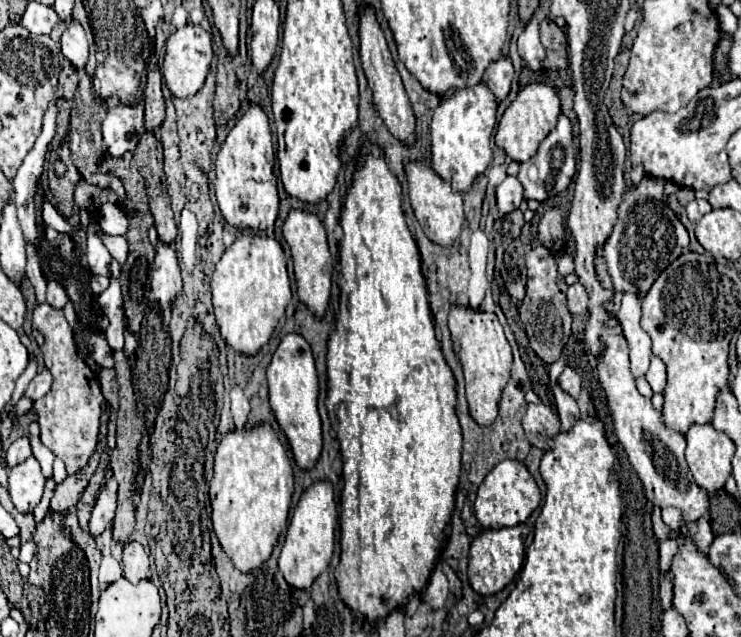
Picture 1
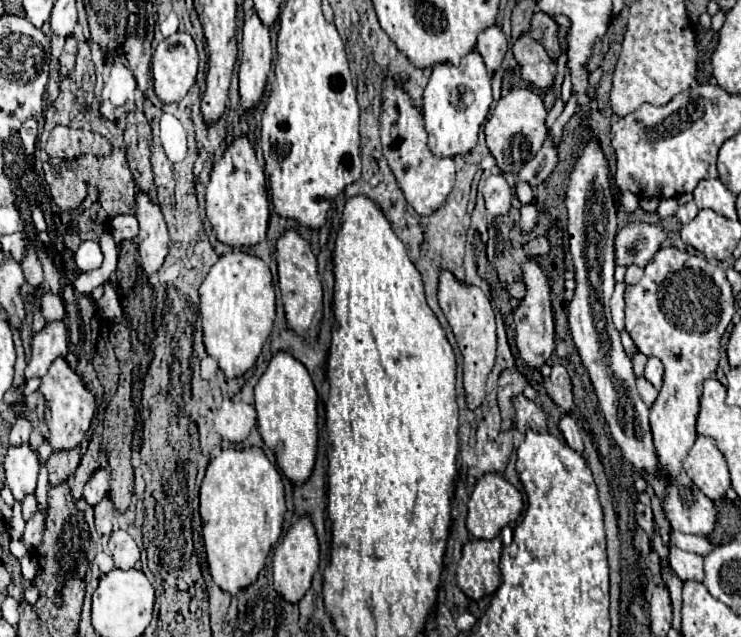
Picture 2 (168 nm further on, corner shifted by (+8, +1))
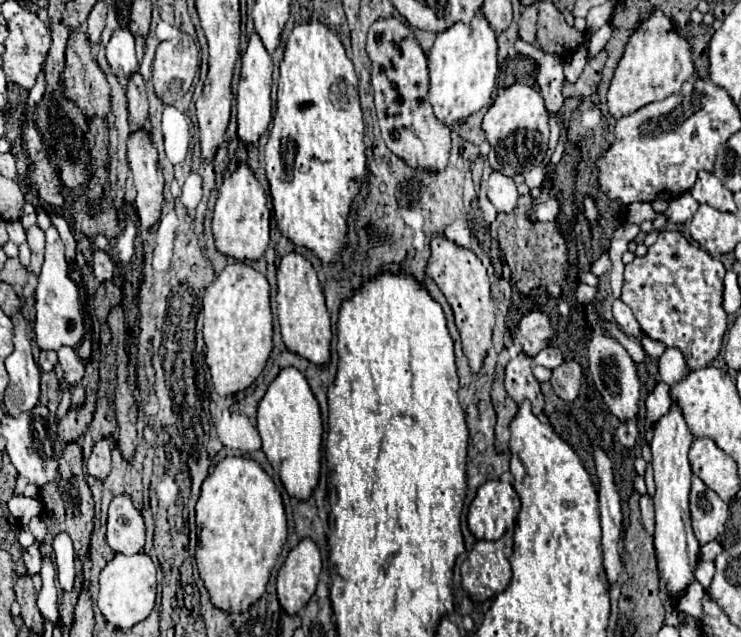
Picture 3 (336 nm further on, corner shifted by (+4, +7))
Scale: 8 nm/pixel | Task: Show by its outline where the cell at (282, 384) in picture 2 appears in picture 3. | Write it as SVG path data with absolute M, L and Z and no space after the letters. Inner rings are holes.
M283 368L269 384L263 400L259 402L257 430L263 440L261 450L265 452L273 470L279 474L287 494L297 500L307 500L319 482L323 424L319 404L305 376L297 368Z

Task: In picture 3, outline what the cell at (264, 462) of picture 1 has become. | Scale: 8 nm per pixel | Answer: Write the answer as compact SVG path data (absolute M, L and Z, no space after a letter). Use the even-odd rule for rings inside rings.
M227 456L203 482L195 516L199 530L195 560L213 606L223 612L245 612L265 594L271 570L287 540L279 490L257 462Z

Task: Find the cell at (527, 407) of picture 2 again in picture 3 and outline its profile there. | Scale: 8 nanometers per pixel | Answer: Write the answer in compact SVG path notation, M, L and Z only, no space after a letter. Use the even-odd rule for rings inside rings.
M523 352L509 360L505 366L505 390L509 396L521 404L525 398L531 400L533 414L543 414L543 394L539 390L539 382L533 376L533 358L525 356Z

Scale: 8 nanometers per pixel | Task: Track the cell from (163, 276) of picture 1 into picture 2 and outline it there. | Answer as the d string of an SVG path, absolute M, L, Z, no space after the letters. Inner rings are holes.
M137 194L137 214L139 220L139 264L147 276L159 272L169 252L169 234L159 210L159 204L153 202L147 194Z

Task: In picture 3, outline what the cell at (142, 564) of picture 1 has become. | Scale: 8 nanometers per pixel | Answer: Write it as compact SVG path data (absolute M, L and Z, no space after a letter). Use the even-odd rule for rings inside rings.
M119 494L109 504L107 542L121 554L137 554L143 550L145 522L129 494Z

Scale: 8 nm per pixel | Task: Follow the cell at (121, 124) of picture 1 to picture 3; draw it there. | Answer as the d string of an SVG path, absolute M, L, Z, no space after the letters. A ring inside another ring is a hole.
M117 28L111 34L111 40L107 44L107 60L115 76L125 80L139 70L139 64L135 58L135 36L129 28Z

